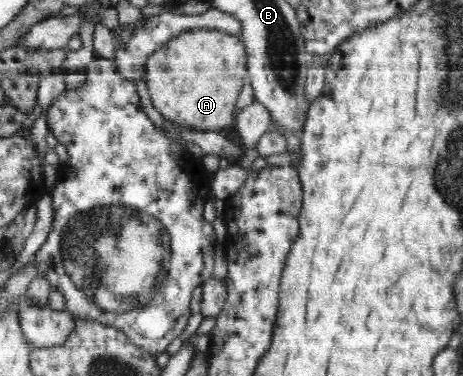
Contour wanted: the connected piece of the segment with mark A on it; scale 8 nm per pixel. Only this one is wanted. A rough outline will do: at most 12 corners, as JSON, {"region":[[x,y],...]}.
{"region":[[182,31],[145,73],[151,103],[184,133],[234,123],[246,45]]}

